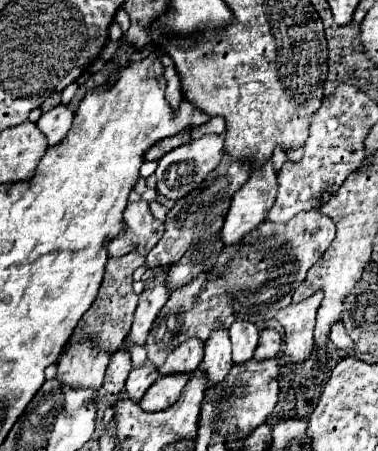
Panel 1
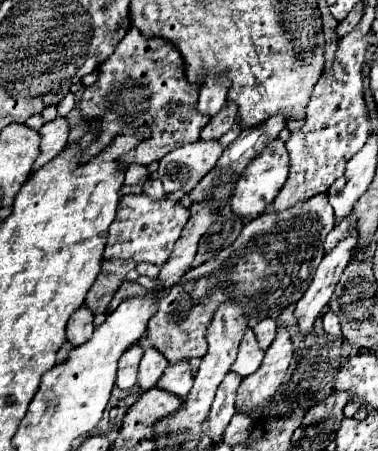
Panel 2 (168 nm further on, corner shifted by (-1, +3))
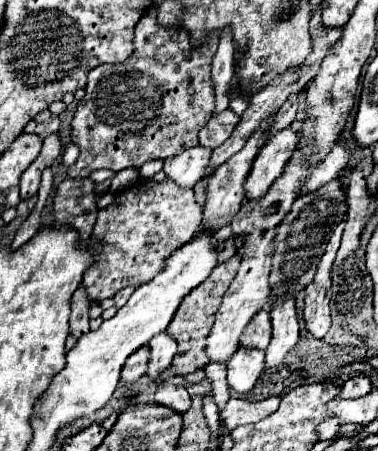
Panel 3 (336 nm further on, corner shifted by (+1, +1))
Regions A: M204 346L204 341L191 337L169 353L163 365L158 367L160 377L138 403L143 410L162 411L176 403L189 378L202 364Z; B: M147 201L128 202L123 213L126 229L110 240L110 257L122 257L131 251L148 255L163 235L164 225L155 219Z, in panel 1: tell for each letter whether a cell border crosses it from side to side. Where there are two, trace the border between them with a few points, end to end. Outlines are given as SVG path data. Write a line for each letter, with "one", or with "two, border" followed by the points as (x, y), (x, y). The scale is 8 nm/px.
A: two, border (193, 372), (182, 371), (160, 374)
B: one

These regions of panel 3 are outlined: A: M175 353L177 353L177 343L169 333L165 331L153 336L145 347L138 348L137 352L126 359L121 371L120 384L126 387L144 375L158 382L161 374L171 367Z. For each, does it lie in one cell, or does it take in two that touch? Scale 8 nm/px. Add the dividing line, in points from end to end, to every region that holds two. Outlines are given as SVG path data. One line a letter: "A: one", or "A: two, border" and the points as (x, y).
A: two, border (146, 345), (148, 348), (148, 358), (145, 375)

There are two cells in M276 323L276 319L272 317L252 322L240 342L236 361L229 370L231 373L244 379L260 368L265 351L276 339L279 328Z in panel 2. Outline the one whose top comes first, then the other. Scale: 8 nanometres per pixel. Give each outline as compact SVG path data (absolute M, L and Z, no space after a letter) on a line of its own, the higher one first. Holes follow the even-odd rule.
M272 317L252 322L252 331L256 341L258 341L259 348L263 351L268 350L270 344L276 339L276 333L279 328L276 323L276 319Z
M252 326L248 327L240 342L236 361L229 371L241 379L247 378L247 376L250 376L260 368L264 358L265 351L259 348Z

